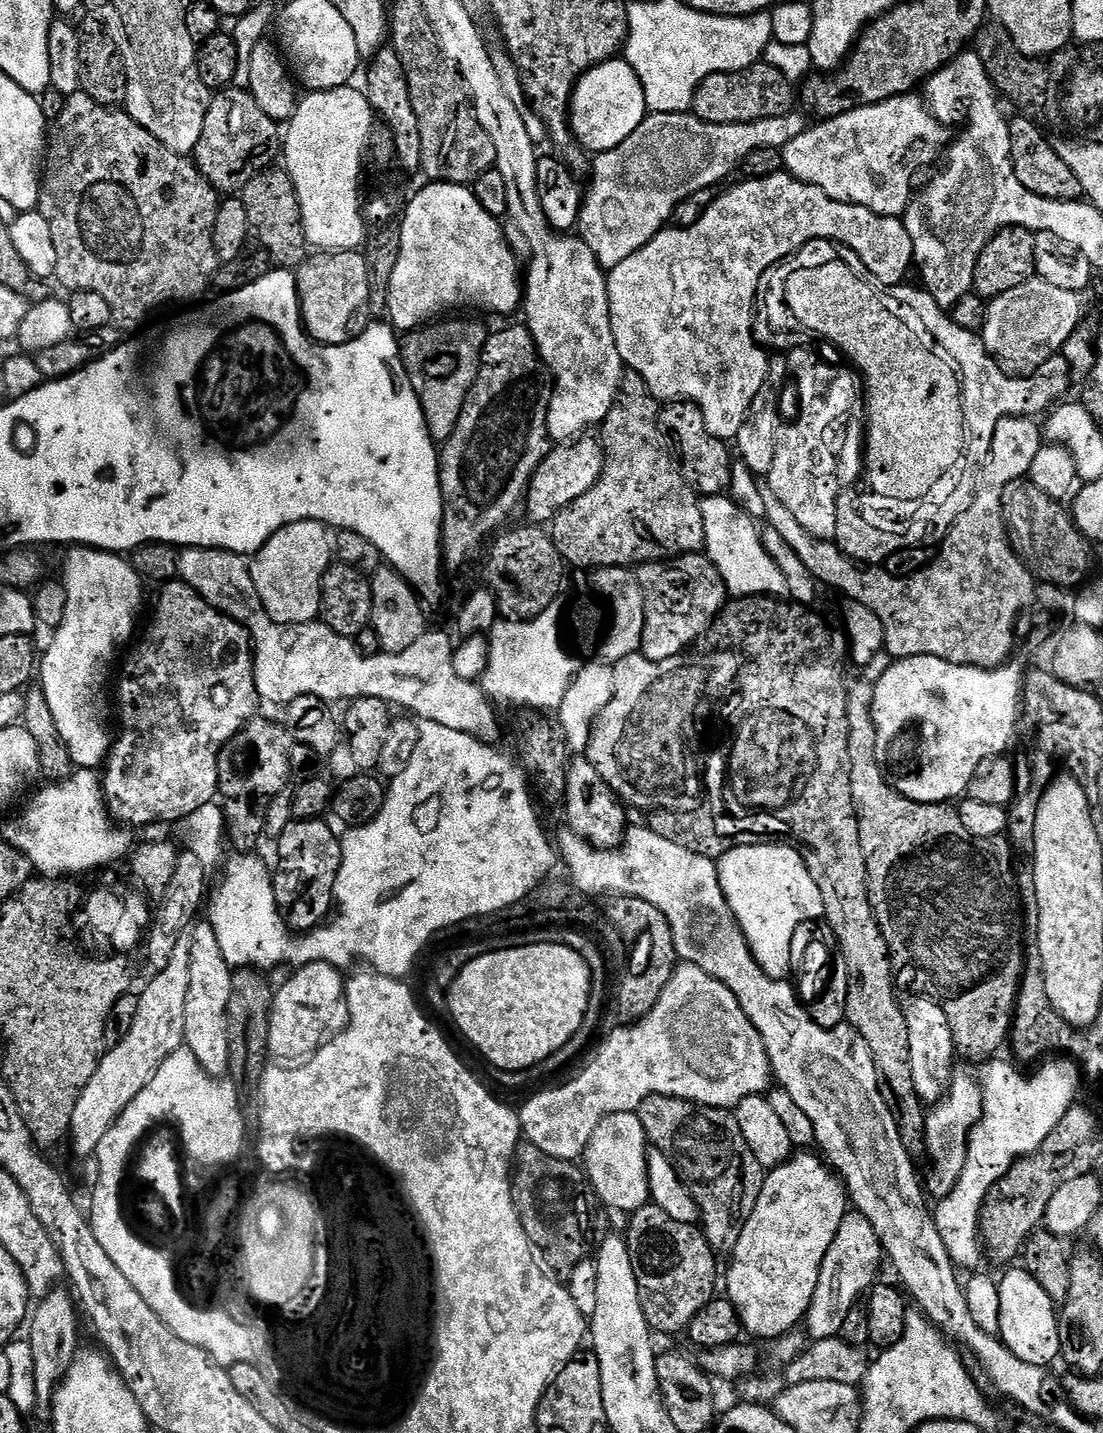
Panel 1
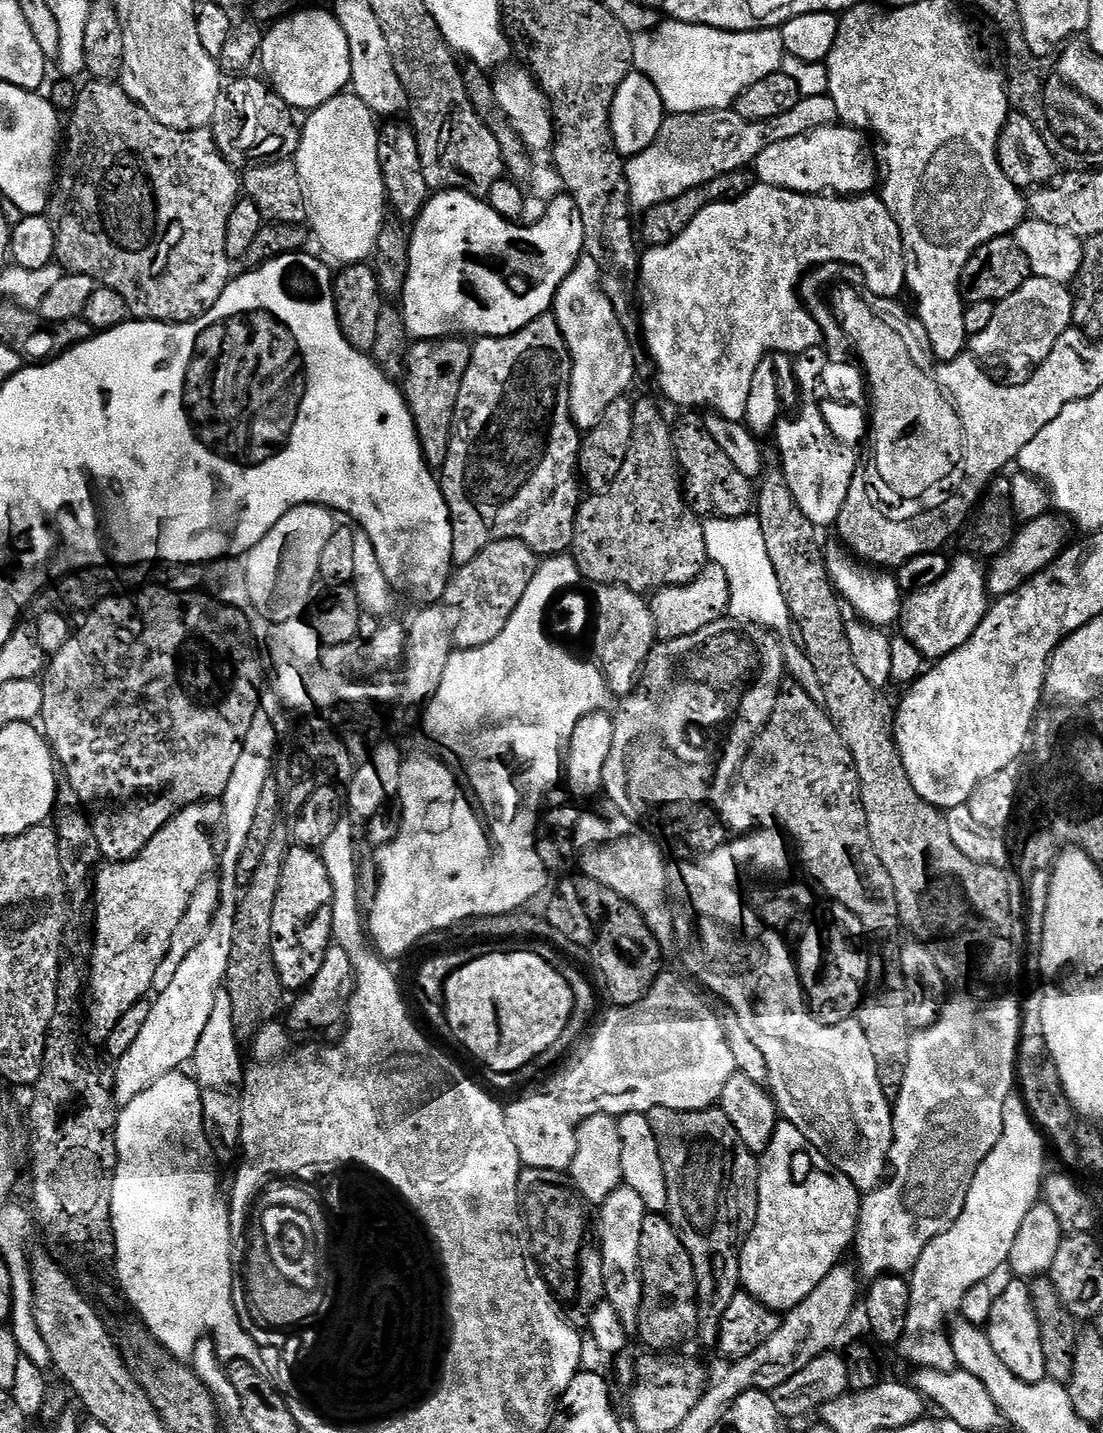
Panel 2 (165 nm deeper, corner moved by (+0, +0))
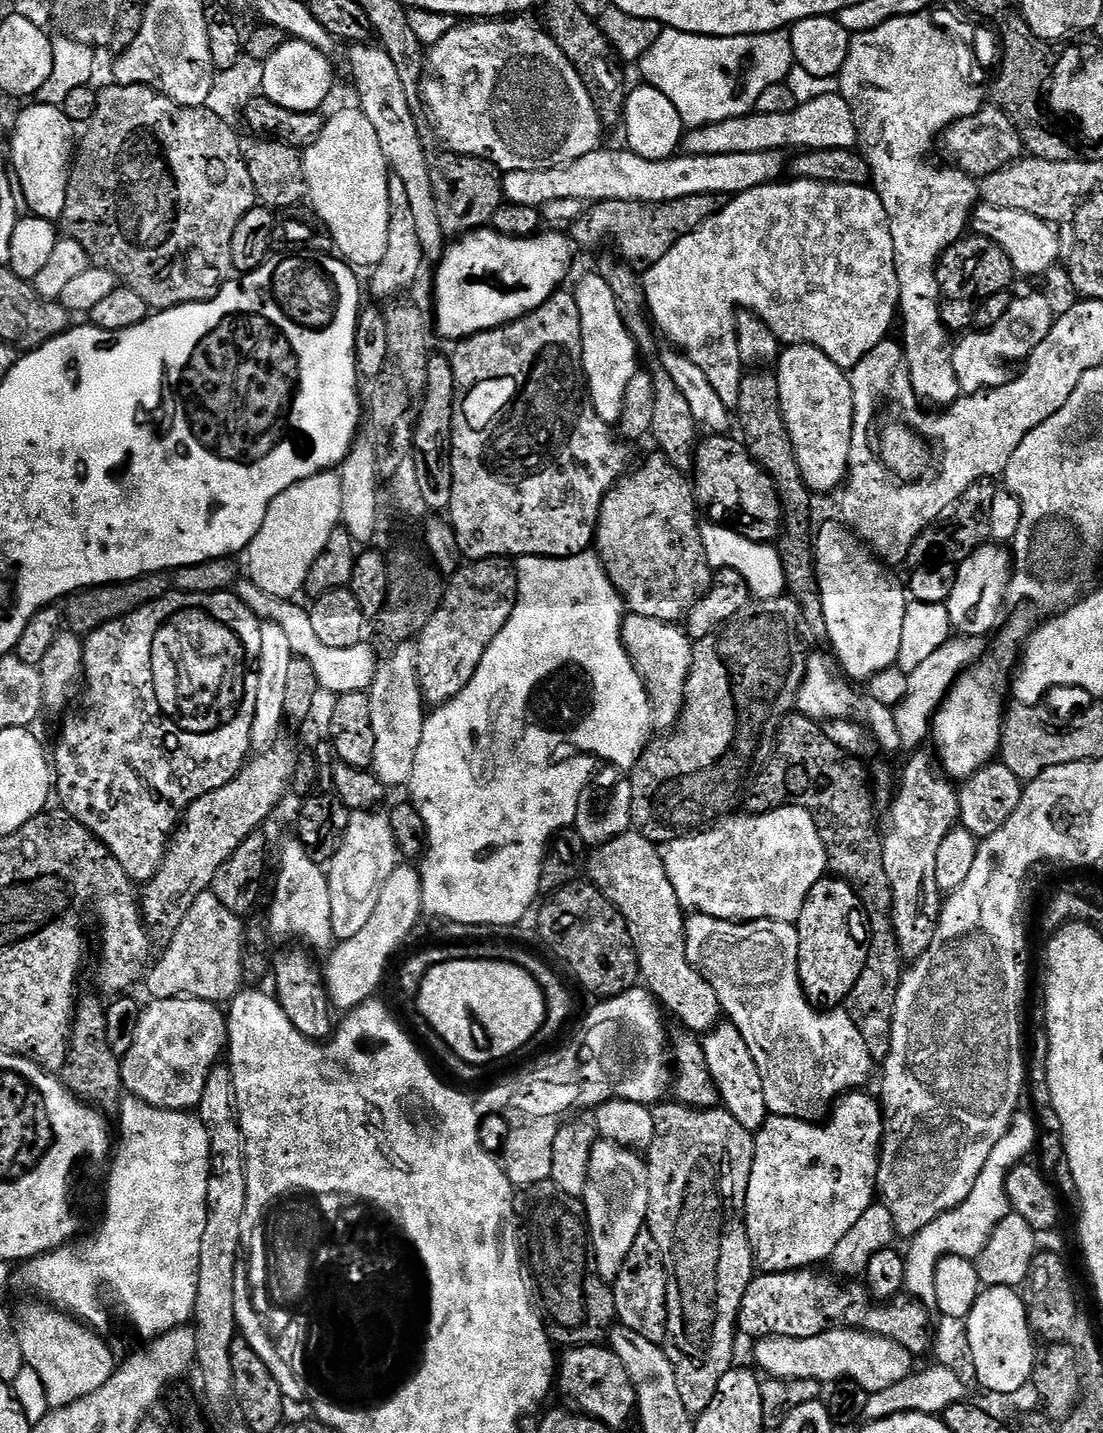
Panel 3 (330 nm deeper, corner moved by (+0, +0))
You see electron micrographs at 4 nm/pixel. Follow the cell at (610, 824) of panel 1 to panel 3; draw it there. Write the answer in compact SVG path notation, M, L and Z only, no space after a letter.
M629 830L588 853L587 879L625 919L648 991L665 1009L668 1007L674 1015L680 1016L689 1033L707 1033L721 1019L722 1009L710 982L688 961L688 936L684 932L686 912L680 907L674 886L670 886L659 847L641 832Z

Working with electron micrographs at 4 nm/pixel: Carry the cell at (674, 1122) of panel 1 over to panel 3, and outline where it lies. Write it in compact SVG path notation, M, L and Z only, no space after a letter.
M660 1102L651 1109L654 1118L654 1138L652 1144L646 1149L646 1173L648 1172L648 1208L646 1207L646 1231L656 1243L659 1255L666 1261L670 1269L674 1288L680 1291L680 1308L675 1306L668 1309L667 1339L672 1342L672 1348L677 1361L685 1360L688 1364L674 1363L674 1375L678 1382L679 1397L691 1417L700 1416L710 1406L714 1394L718 1390L718 1382L722 1382L722 1374L726 1374L733 1367L732 1347L738 1341L738 1325L736 1319L742 1306L742 1298L746 1294L746 1286L750 1286L754 1275L754 1261L752 1259L752 1247L748 1241L748 1227L744 1221L744 1207L746 1206L746 1190L750 1182L750 1170L756 1153L756 1141L753 1133L747 1132L744 1127L734 1119L728 1109L723 1106L715 1108L688 1108L679 1102Z

